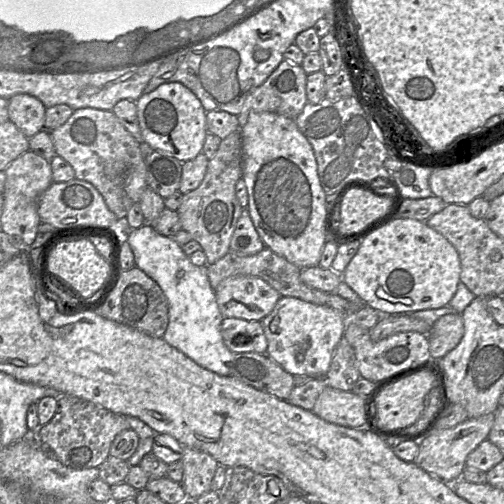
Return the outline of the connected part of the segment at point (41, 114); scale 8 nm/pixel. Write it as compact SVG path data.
M16 94L8 100L9 121L27 138L45 128L45 111L40 100L27 94Z

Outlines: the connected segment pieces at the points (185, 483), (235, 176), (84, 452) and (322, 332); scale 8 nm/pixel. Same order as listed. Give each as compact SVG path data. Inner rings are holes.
M188 447L184 448L180 461L183 465L181 485L187 500L193 501L209 492L219 463L209 454Z
M240 131L230 134L208 162L206 175L200 186L183 196L177 210L181 227L197 241L206 254L207 264L213 264L230 251L230 242L242 214L243 207L236 197L236 184L243 176L243 150Z
M59 396L58 410L53 419L39 429L38 439L44 450L53 452L53 457L63 465L74 470L84 470L98 467L106 461L115 437L129 428L124 415L74 396Z
M281 296L273 310L261 320L268 347L266 354L291 375L324 377L337 344L343 337L346 317L328 305Z

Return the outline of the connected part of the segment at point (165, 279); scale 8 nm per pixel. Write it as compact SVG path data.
M145 223L138 229L131 229L127 243L133 251L135 266L151 277L167 298L169 324L163 339L201 367L221 376L230 376L234 353L227 348L222 337L221 324L224 317L217 304L215 291L210 285L207 266L194 265L173 237L159 234L149 223Z

